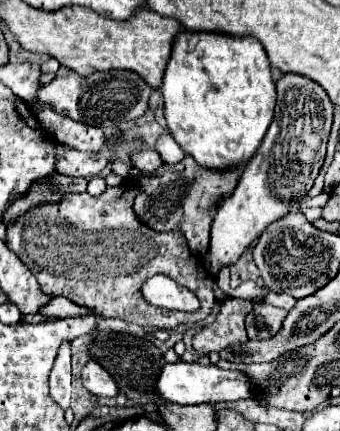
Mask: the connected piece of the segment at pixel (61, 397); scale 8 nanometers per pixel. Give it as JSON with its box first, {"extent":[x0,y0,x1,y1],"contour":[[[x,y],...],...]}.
{"extent":[50,342,72,410],"contour":[[[66,342],[60,346],[58,358],[50,372],[50,396],[62,410],[70,406],[70,398],[72,398],[70,378],[72,378],[70,376],[70,344]]]}

